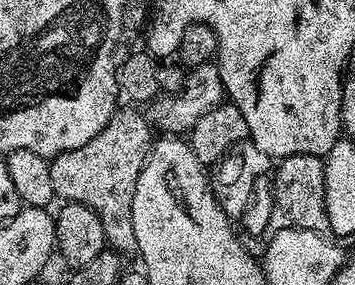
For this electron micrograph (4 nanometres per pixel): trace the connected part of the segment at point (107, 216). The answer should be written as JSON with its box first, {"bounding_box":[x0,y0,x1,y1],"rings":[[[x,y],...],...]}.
{"bounding_box":[50,106,152,254],"rings":[[[134,106],[119,107],[96,138],[50,160],[55,193],[63,201],[87,204],[96,210],[100,222],[104,222],[107,245],[119,254],[134,254],[138,250],[136,230],[132,230],[132,194],[152,147],[150,124],[137,110]]]}

